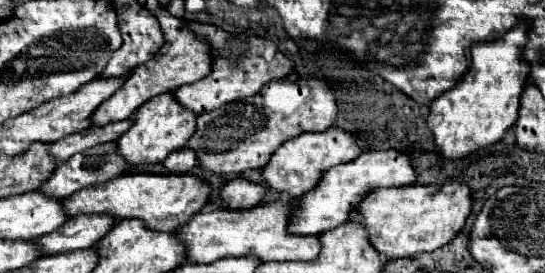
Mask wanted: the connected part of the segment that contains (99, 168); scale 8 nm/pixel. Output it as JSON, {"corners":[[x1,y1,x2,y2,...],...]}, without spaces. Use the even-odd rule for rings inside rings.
{"corners":[[104,143,104,145,96,145,94,149,86,149,84,153,76,153,76,157,70,157,68,161,60,163,56,167,56,171,52,173,52,177,40,185,36,191,44,193,46,197,54,197,54,199,64,199,68,195,72,195,74,191,88,187,88,185,96,185,102,181,108,181,112,177,118,177,122,173,128,171,128,165,124,161,120,161,120,155,116,153,116,143]]}

